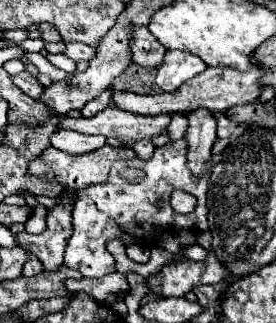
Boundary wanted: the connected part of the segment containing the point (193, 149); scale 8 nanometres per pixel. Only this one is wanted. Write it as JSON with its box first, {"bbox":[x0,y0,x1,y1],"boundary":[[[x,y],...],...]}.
{"bbox":[185,108,217,180],"boundary":[[[197,108],[185,114],[189,120],[185,140],[187,140],[187,164],[193,174],[193,180],[197,176],[203,176],[205,164],[211,158],[211,148],[213,142],[217,140],[215,136],[215,118],[213,112],[207,108]]]}

